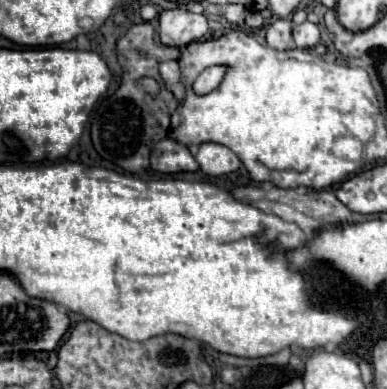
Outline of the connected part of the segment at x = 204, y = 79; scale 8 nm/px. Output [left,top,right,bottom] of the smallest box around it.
[193,66,225,94]

